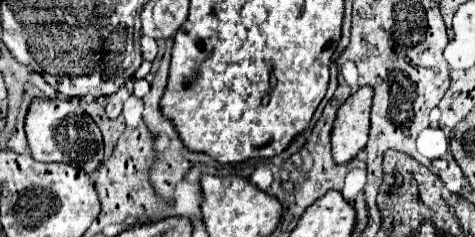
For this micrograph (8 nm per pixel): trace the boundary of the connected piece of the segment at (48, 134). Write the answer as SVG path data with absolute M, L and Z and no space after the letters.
M34 99L26 115L26 137L32 157L40 163L68 163L86 175L92 175L102 163L102 133L78 103L60 99Z

